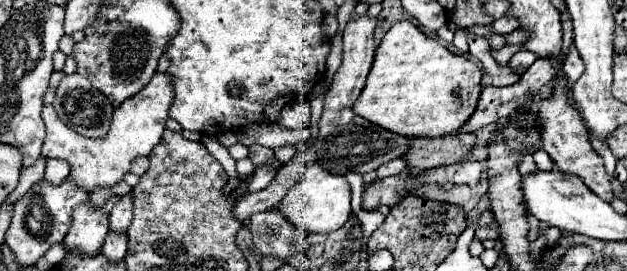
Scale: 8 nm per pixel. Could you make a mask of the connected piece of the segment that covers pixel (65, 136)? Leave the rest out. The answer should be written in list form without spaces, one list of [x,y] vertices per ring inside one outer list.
[[[155,73],[147,87],[143,87],[137,95],[129,97],[121,107],[113,113],[113,123],[103,139],[87,139],[71,131],[61,123],[53,109],[55,89],[49,87],[43,95],[43,123],[47,129],[47,137],[43,143],[43,157],[65,159],[71,165],[71,177],[83,191],[91,191],[99,187],[111,187],[123,179],[129,171],[129,165],[135,157],[149,155],[151,149],[161,141],[165,131],[165,121],[169,119],[169,107],[173,105],[173,83],[169,73]]]

